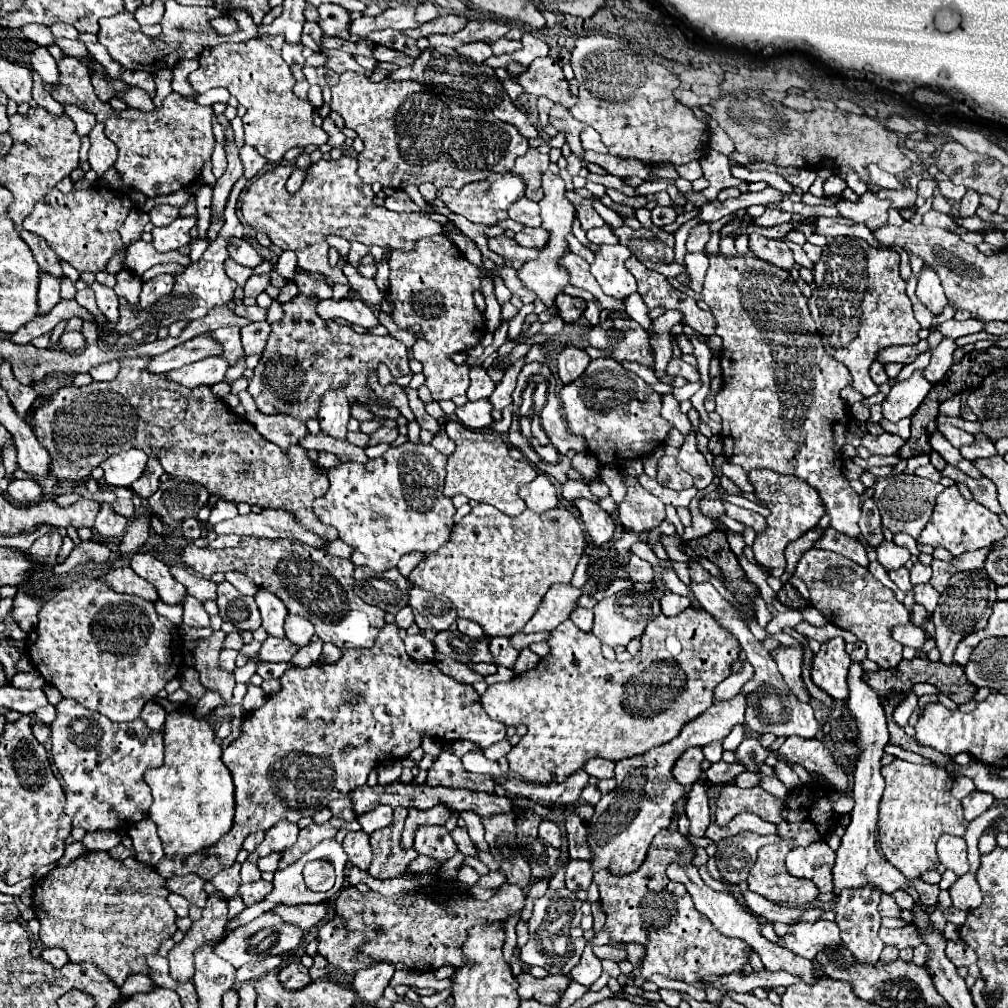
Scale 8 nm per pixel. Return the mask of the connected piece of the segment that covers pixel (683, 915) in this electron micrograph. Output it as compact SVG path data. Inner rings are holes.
M664 829L654 837L650 853L638 871L626 877L612 877L610 873L594 873L594 881L600 887L600 903L606 913L602 931L594 935L592 945L616 945L616 943L640 943L646 947L644 961L632 971L632 977L642 975L648 979L658 973L668 979L678 979L688 985L704 989L704 979L710 975L730 975L742 971L748 963L750 947L744 941L730 939L714 929L702 913L694 909L692 897L684 885L674 885L666 877L666 865L670 861L692 863L692 845L678 831ZM678 849L684 849L682 853Z

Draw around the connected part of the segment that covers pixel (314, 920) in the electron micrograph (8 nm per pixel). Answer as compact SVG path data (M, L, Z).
M318 903L318 905L296 905L296 907L286 907L286 909L276 909L286 923L298 925L300 929L308 931L314 925L318 925L326 913L328 913L328 903Z

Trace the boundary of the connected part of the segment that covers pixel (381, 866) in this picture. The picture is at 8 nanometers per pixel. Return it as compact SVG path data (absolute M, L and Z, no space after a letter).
M394 809L394 821L386 829L374 831L370 835L370 844L374 859L367 872L377 879L390 879L408 875L408 865L418 857L414 849L400 847L400 835L406 819L406 809Z

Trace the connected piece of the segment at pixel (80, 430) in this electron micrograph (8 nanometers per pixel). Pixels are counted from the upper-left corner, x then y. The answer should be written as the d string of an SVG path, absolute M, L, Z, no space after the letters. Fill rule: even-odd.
M122 357L120 373L114 381L108 383L92 383L86 387L64 385L54 391L34 413L32 431L36 433L40 445L50 453L50 475L58 481L82 481L90 477L92 469L106 461L110 455L126 451L126 449L142 449L146 455L156 457L162 463L162 469L172 477L188 477L204 485L210 493L220 493L222 499L234 503L248 503L266 507L284 507L298 515L300 525L306 525L320 537L328 541L338 539L338 531L330 525L324 525L318 517L314 517L312 501L322 497L328 489L328 477L312 467L312 461L306 457L306 451L298 449L298 445L290 445L282 451L278 445L266 441L248 421L240 419L222 399L212 395L210 387L198 385L194 389L186 389L168 381L162 375L154 375L148 371L148 363L152 357Z

